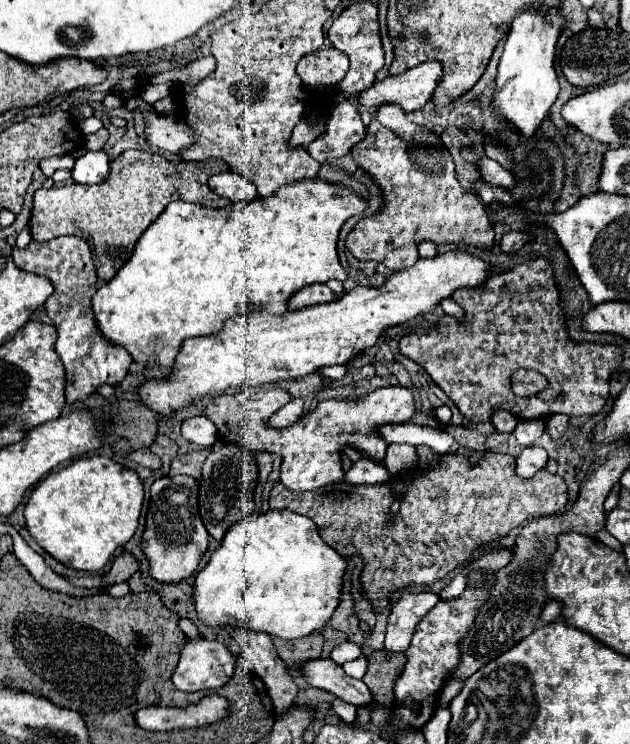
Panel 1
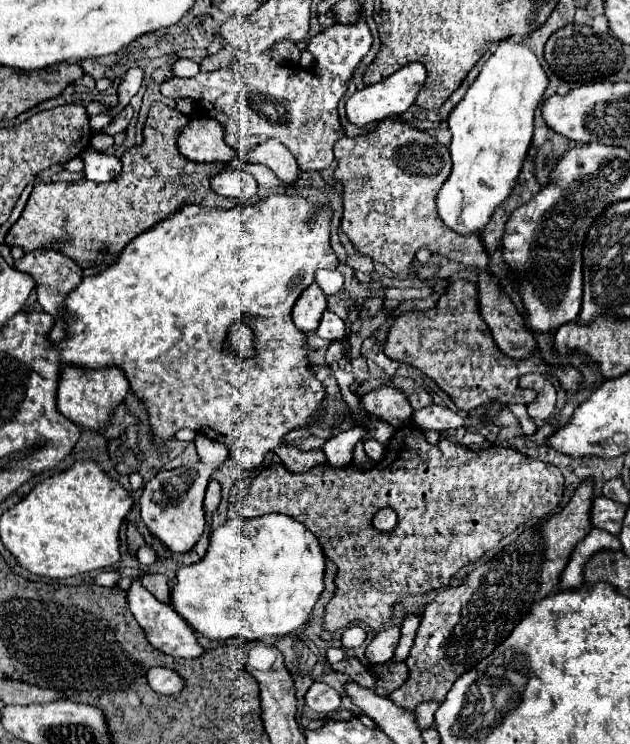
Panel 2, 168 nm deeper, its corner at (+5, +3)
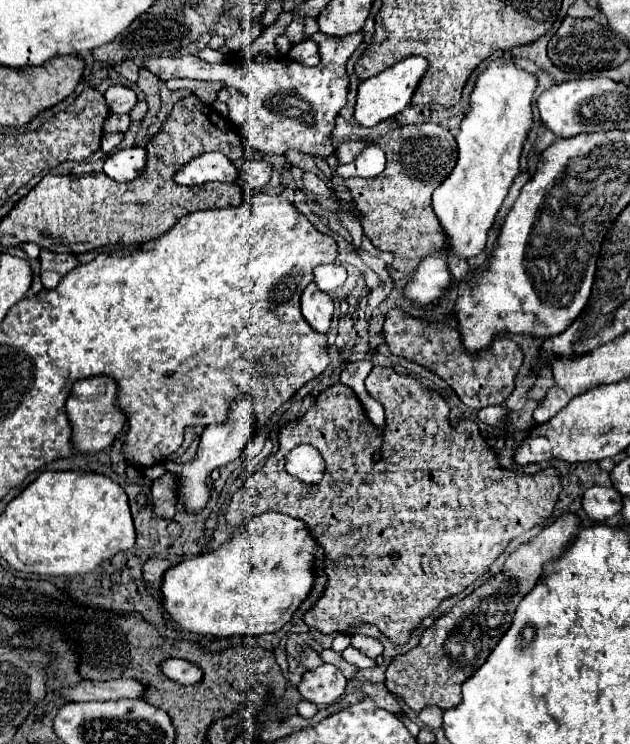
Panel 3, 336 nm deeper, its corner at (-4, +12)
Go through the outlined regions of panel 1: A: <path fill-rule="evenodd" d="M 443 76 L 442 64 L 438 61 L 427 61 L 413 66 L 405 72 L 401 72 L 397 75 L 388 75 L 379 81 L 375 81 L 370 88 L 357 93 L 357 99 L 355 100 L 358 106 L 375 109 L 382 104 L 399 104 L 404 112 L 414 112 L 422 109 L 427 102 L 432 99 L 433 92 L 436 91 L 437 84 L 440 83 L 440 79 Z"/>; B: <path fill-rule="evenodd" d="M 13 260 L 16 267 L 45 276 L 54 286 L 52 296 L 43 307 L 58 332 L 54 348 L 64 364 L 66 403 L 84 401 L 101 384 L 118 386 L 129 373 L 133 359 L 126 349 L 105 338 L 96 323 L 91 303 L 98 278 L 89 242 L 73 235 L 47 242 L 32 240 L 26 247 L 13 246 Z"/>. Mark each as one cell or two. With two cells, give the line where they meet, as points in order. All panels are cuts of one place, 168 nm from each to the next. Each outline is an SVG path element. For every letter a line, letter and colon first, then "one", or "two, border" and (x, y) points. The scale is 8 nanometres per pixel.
A: one
B: one

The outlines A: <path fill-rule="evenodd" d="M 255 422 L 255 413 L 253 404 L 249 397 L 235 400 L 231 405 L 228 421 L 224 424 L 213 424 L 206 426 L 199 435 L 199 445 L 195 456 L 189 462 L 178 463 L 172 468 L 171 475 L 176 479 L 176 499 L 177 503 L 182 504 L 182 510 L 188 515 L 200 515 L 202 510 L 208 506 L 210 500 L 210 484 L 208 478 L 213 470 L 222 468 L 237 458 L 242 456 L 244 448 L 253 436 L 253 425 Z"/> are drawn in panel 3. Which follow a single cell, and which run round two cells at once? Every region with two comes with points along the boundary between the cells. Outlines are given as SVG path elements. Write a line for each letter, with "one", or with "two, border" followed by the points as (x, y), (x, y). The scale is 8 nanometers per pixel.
A: one

